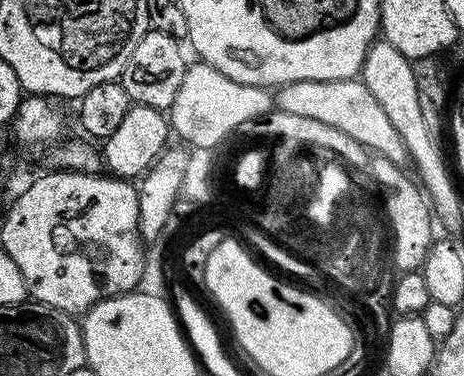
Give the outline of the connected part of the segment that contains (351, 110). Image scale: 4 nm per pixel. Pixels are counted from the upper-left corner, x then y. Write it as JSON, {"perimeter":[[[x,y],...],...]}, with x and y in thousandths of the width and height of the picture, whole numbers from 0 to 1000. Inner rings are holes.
{"perimeter":[[[772,207],[625,218],[619,229],[597,231],[595,282],[612,298],[629,298],[629,309],[664,309],[664,319],[690,319],[690,330],[707,330],[716,343],[741,351],[741,362],[759,362],[759,372],[772,375],[808,412],[860,436],[877,428],[862,354],[853,351],[834,301],[819,287],[817,269]]]}

